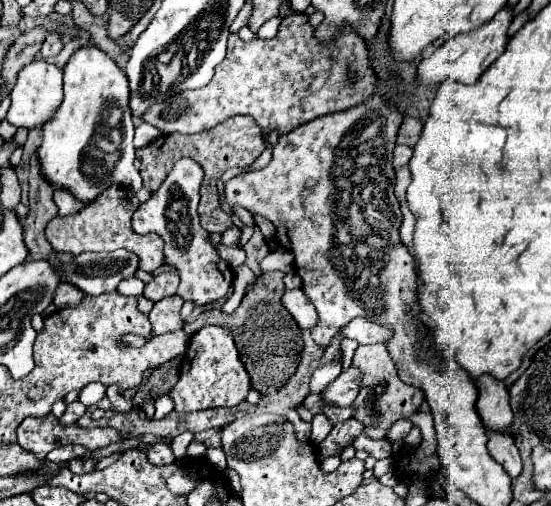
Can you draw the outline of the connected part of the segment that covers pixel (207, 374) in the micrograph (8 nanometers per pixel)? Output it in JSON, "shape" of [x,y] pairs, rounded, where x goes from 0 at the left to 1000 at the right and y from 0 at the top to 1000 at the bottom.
{"shape":[[[370,644],[345,668],[341,700],[327,727],[327,751],[312,767],[309,783],[316,787],[316,806],[323,814],[352,814],[374,806],[428,802],[450,783],[454,767],[457,759],[450,755],[450,735],[432,708],[421,660],[399,644]]]}

